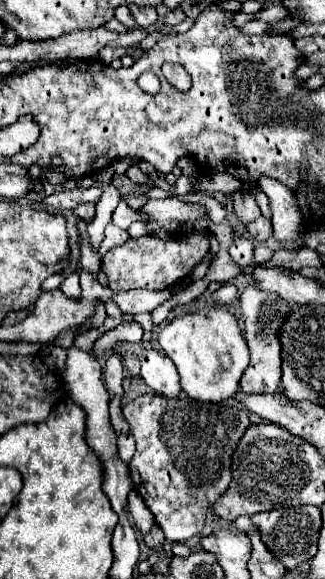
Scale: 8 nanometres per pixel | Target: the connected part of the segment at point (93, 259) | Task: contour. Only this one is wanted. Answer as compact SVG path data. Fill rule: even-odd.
M80 221L78 223L78 229L80 229L80 237L82 237L82 267L92 271L94 275L98 273L98 267L100 267L100 257L98 253L90 247L88 243L88 235L86 235L86 223Z

